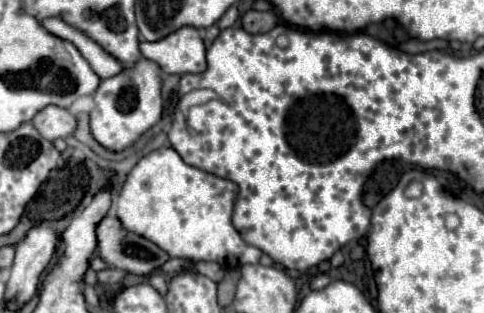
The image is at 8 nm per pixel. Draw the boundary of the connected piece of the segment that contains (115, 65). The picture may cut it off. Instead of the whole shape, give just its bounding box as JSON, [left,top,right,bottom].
[41,16,125,80]

